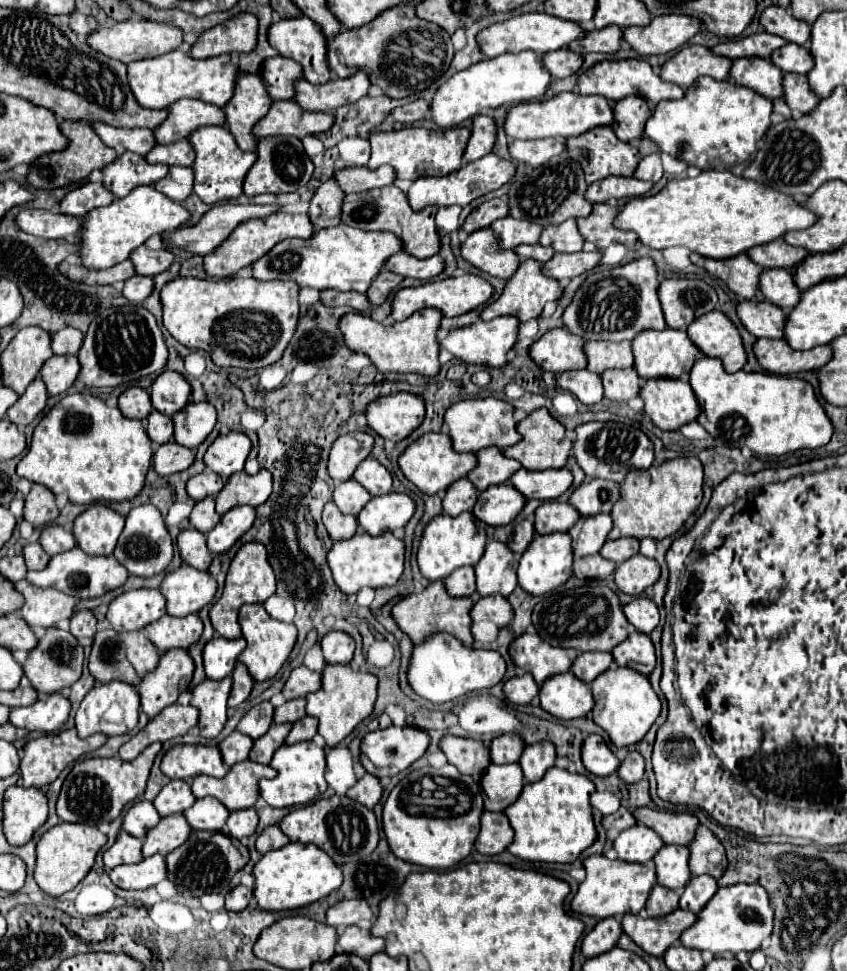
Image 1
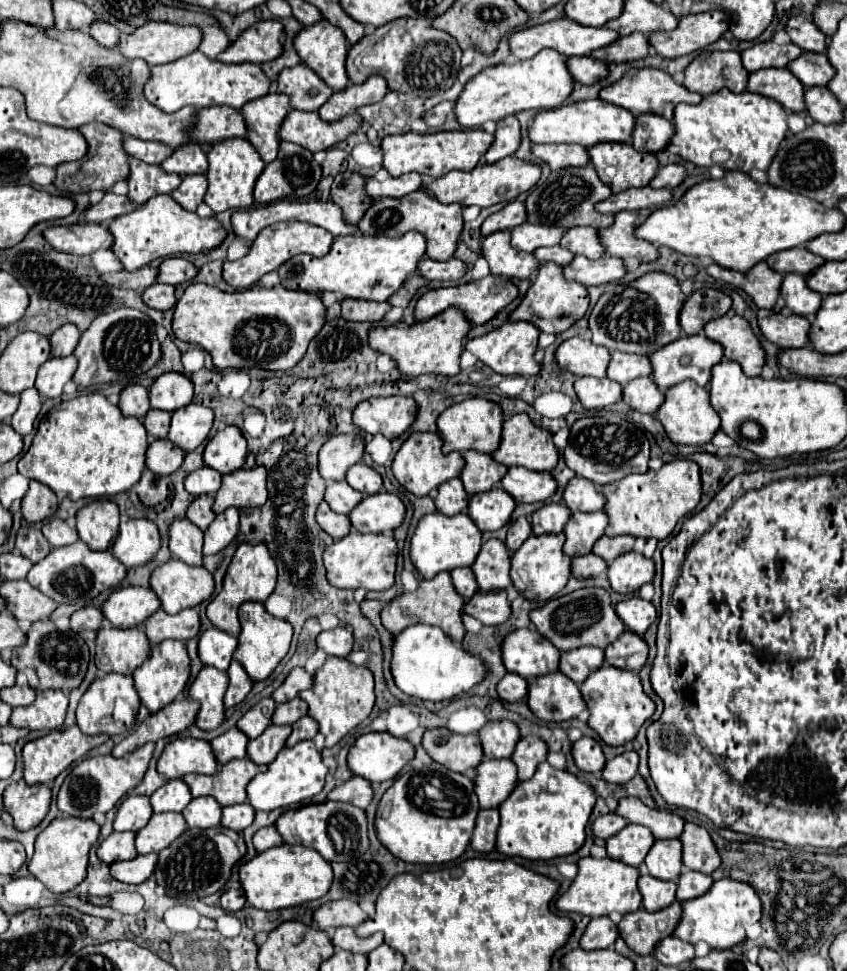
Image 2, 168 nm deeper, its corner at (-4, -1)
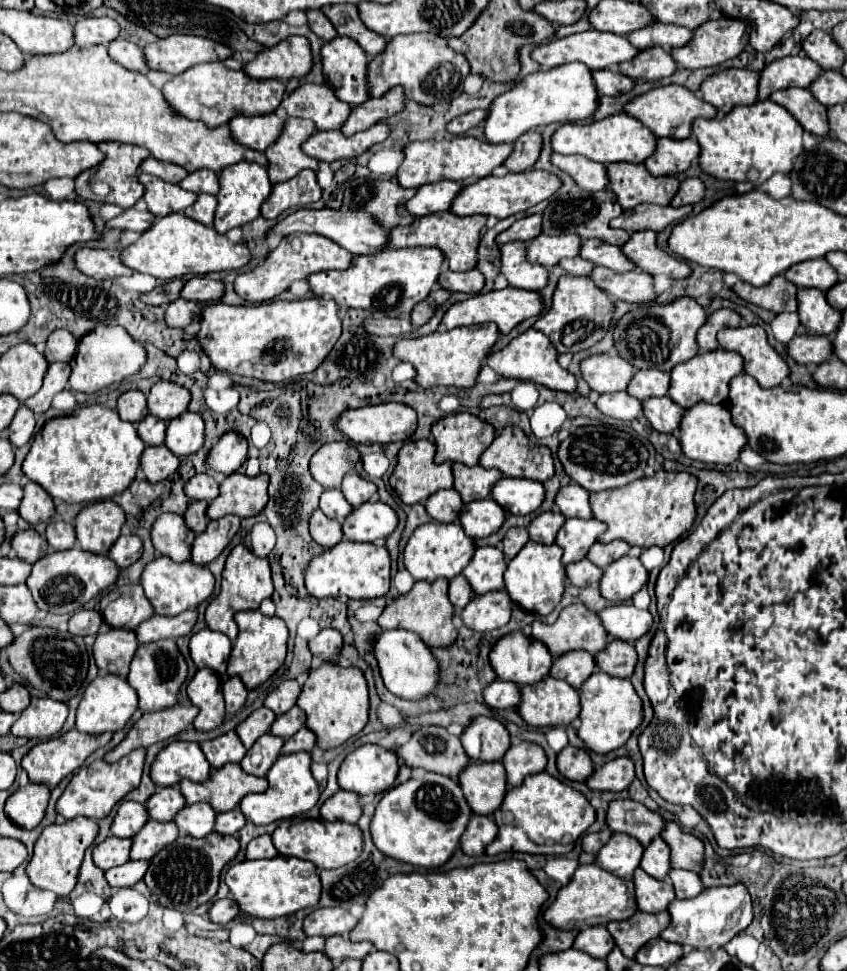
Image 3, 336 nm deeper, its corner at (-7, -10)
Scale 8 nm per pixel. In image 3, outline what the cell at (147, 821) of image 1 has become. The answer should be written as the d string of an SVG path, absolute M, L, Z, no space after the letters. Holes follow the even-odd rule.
M121 802L111 824L111 834L117 838L133 838L133 834L137 834L137 830L141 830L141 826L145 826L147 820L149 816L143 804Z

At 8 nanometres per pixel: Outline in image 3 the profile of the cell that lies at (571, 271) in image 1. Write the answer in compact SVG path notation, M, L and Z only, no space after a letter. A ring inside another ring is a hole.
M597 266L597 270L591 272L591 280L605 290L613 300L625 300L631 304L649 304L657 298L657 292L653 288L653 276L641 270L617 274L609 268Z

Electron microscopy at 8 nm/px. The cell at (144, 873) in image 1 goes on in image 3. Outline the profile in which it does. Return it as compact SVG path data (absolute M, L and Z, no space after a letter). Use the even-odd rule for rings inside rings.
M137 860L137 862L127 862L117 868L109 868L105 872L105 880L113 888L125 888L125 886L135 886L147 872L149 862L147 860Z

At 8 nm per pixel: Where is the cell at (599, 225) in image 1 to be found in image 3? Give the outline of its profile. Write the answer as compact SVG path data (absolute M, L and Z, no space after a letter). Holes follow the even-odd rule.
M653 230L635 232L623 246L623 252L637 268L651 276L665 274L671 278L687 278L687 274L691 272L685 260L677 260L657 246L657 234Z

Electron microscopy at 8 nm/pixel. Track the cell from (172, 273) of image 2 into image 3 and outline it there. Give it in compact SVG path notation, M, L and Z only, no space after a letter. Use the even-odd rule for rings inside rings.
M207 276L191 278L185 284L185 288L181 290L181 298L191 300L191 302L199 302L199 304L217 302L223 294L225 294L225 284L217 282L217 280L211 280Z

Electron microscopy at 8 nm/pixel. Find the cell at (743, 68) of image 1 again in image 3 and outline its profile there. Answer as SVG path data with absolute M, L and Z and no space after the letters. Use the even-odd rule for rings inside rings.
M801 88L779 90L771 96L771 100L787 108L807 132L815 136L829 136L827 108L821 102L817 102L817 98L809 90Z

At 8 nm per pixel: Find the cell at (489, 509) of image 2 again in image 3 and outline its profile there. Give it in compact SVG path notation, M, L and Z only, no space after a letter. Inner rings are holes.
M491 498L469 502L461 508L461 514L459 514L459 524L463 526L469 538L491 536L501 528L503 520L505 520L503 508Z

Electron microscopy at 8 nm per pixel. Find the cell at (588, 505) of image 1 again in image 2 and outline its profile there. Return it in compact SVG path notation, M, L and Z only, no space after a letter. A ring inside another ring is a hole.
M574 477L564 491L564 503L572 511L602 511L606 505L606 497L600 485L596 487L584 477Z

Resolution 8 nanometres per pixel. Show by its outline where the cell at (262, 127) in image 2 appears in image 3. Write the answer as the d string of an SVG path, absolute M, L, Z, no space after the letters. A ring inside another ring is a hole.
M287 118L281 138L265 150L269 158L269 178L273 184L297 176L301 170L319 170L319 160L303 154L301 144L317 132L315 122L303 118Z

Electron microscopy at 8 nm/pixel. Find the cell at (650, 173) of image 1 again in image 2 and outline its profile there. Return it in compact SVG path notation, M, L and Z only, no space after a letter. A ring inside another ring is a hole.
M666 165L666 167L660 167L654 181L650 181L650 187L658 189L658 187L676 187L682 179L686 177L686 171L682 165Z

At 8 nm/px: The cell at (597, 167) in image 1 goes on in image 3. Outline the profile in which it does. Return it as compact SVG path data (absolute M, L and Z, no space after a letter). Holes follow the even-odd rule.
M609 164L609 188L617 194L619 204L623 210L633 210L635 206L649 202L659 206L669 206L673 194L679 190L679 180L675 176L655 178L649 170L641 166L625 166L625 164Z

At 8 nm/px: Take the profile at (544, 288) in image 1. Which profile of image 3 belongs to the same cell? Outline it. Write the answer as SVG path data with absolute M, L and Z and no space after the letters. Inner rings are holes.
M563 274L559 278L551 310L547 314L543 314L535 322L533 328L547 334L551 338L553 346L561 354L575 354L575 352L591 348L605 336L605 332L611 326L613 310L615 310L613 300L601 288L597 288L595 282L591 282L591 278L587 278L587 276L577 278L577 276Z

